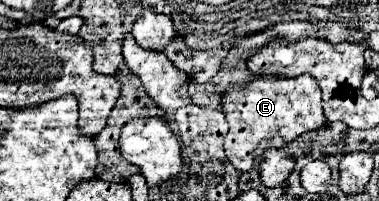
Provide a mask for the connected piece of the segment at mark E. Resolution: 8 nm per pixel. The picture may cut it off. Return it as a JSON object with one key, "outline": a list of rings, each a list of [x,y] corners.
{"outline":[[[301,74],[297,78],[253,76],[245,88],[233,88],[225,94],[225,104],[221,110],[229,122],[225,154],[229,162],[241,172],[247,172],[253,166],[253,150],[263,138],[273,138],[279,134],[285,138],[285,142],[291,142],[303,132],[317,130],[325,124],[321,88],[311,74]]]}

